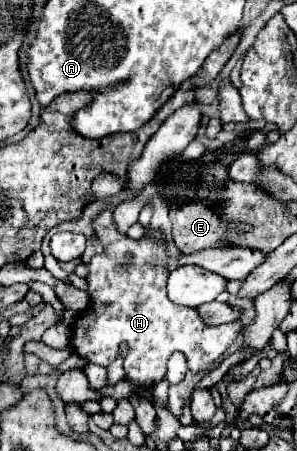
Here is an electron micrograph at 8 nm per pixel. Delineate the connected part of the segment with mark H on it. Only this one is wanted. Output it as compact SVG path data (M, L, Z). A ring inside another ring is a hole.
M108 205L94 219L94 233L104 245L104 253L94 255L88 263L86 293L90 305L80 311L70 325L70 349L84 361L108 367L118 357L120 343L128 343L130 351L124 359L126 379L138 389L152 389L166 377L166 361L174 351L182 351L188 357L188 367L194 369L194 373L202 373L238 339L244 329L242 321L216 327L206 325L196 309L174 305L168 299L166 279L172 257L162 231L132 239L116 229L114 209ZM126 255L134 257L128 269L122 267Z

